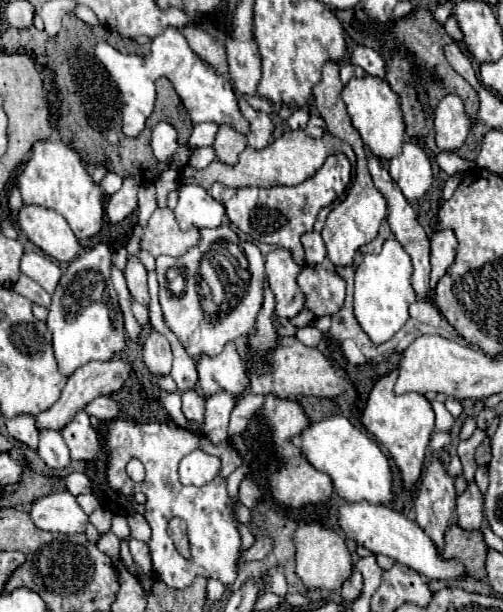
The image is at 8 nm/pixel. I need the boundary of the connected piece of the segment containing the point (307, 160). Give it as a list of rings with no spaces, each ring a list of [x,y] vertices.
[[[287,131],[283,133],[279,139],[275,139],[269,147],[257,151],[247,147],[241,157],[239,163],[235,167],[225,167],[225,163],[217,163],[213,161],[209,167],[201,169],[201,171],[193,171],[191,167],[185,167],[185,171],[181,173],[181,183],[197,183],[203,189],[211,189],[213,183],[221,183],[225,187],[233,187],[233,189],[243,189],[243,187],[275,187],[275,185],[299,185],[305,179],[313,177],[321,165],[325,163],[325,159],[333,153],[345,153],[352,166],[352,178],[355,176],[356,157],[351,147],[347,143],[343,143],[340,139],[325,133],[320,139],[311,139],[305,131]]]

